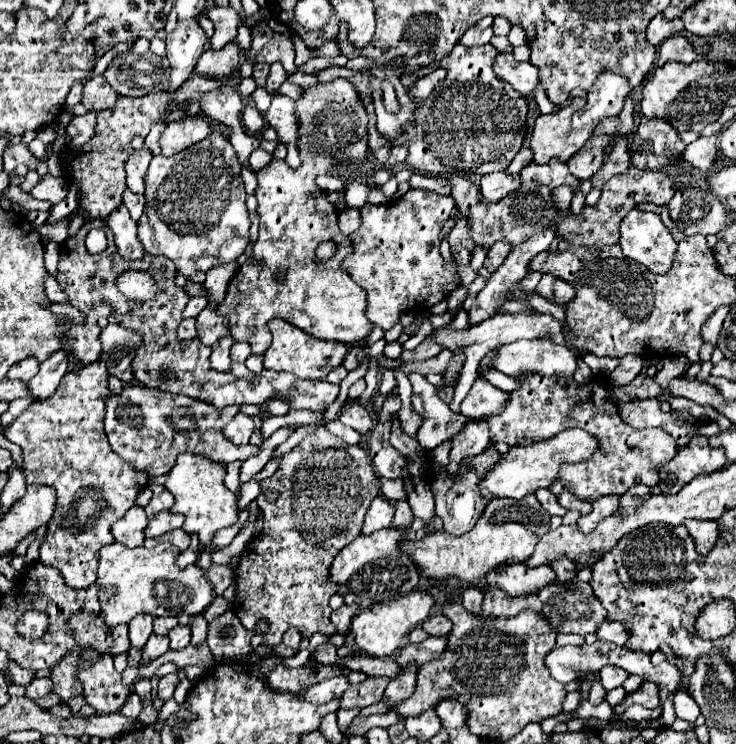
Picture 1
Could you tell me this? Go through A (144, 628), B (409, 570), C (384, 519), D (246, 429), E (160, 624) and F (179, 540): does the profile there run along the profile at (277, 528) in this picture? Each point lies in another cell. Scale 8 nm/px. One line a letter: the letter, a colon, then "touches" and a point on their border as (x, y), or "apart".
A: apart
B: touches (334, 557)
C: touches (367, 511)
D: apart
E: apart
F: apart

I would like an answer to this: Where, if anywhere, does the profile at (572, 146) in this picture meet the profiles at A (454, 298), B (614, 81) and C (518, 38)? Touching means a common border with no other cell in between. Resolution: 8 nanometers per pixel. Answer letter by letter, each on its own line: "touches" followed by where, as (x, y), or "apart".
A: apart
B: touches (575, 113)
C: apart

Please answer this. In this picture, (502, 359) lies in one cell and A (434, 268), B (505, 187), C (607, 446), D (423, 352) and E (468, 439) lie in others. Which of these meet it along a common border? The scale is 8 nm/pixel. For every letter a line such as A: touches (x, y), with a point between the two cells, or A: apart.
A: apart
B: apart
C: touches (544, 375)
D: apart
E: apart

